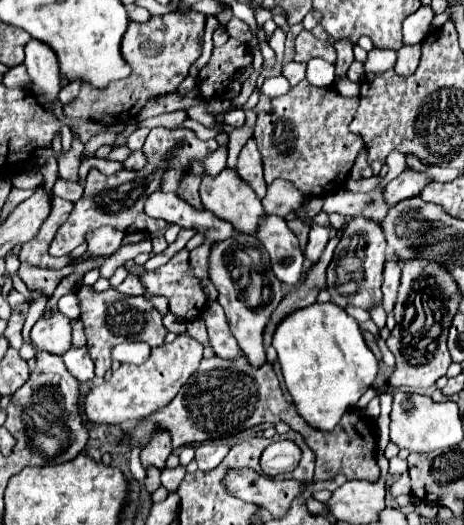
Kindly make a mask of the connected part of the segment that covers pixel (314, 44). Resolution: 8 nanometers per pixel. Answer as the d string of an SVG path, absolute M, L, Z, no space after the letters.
M301 31L299 37L297 37L295 61L297 63L307 63L313 57L321 57L329 63L335 63L335 49L329 41L319 41L309 31Z

